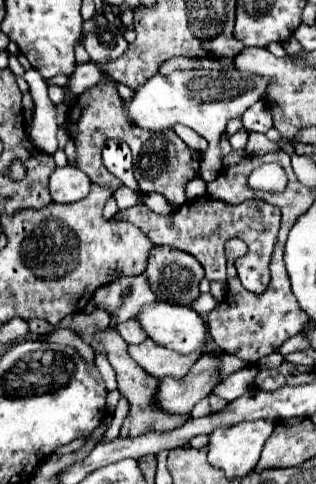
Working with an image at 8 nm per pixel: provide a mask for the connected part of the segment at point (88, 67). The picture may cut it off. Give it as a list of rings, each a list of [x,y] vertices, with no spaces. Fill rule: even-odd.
[[[85,62],[85,64],[77,64],[75,72],[71,74],[69,80],[69,90],[67,94],[83,94],[89,86],[95,86],[101,80],[111,80],[107,74],[103,74],[99,70],[99,66],[95,62]]]

